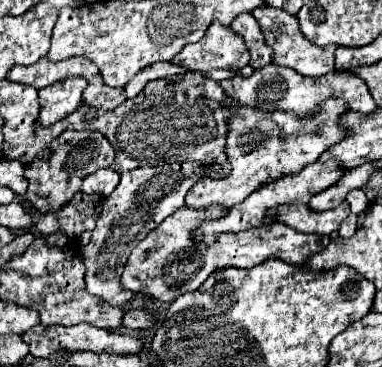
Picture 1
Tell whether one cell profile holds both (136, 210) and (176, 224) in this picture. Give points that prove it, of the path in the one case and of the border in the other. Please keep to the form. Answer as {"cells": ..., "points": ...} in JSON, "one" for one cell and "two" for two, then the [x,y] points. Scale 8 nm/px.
{"cells":"two","points":[[126,265],[131,256],[131,251],[155,227],[158,227],[159,223],[162,223],[167,217],[178,211],[178,208],[186,206]]}

